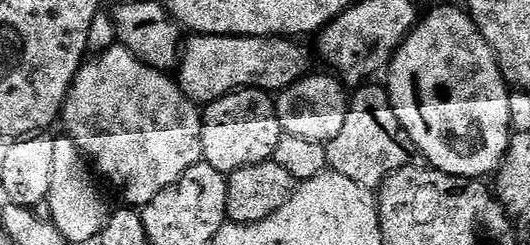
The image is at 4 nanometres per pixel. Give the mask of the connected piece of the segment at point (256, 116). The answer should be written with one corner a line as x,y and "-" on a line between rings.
240,88
205,105
202,112
202,160
227,174
244,166
256,166
265,160
273,160
276,142
280,142
282,135
275,97
260,88

